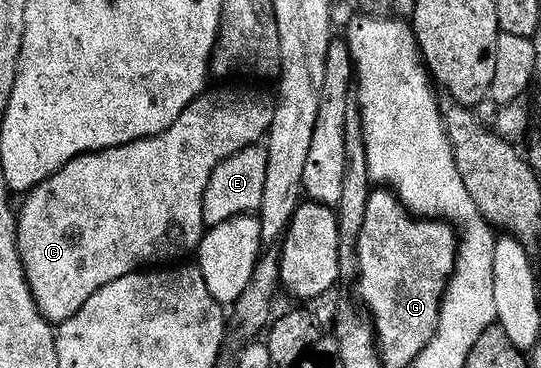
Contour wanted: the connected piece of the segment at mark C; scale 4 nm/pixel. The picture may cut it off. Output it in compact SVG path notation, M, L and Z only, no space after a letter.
M213 90L201 95L192 102L171 124L169 130L162 134L156 134L154 138L140 138L138 142L129 142L126 146L116 146L110 150L97 150L92 154L80 154L77 158L72 158L59 172L55 172L49 178L43 180L34 190L30 190L24 195L22 206L19 206L19 217L17 220L17 235L21 247L21 257L25 260L25 274L29 277L29 287L33 290L33 295L37 301L37 306L41 309L47 321L51 324L66 322L95 292L99 292L109 282L119 280L123 276L134 273L138 268L145 268L149 261L156 256L161 264L169 264L172 258L181 258L184 254L189 254L198 249L202 238L207 233L207 227L203 220L203 196L207 192L207 184L211 184L211 176L215 168L223 160L235 156L243 148L256 146L268 135L271 124L275 120L275 108L277 103L274 95L264 94L261 90Z

